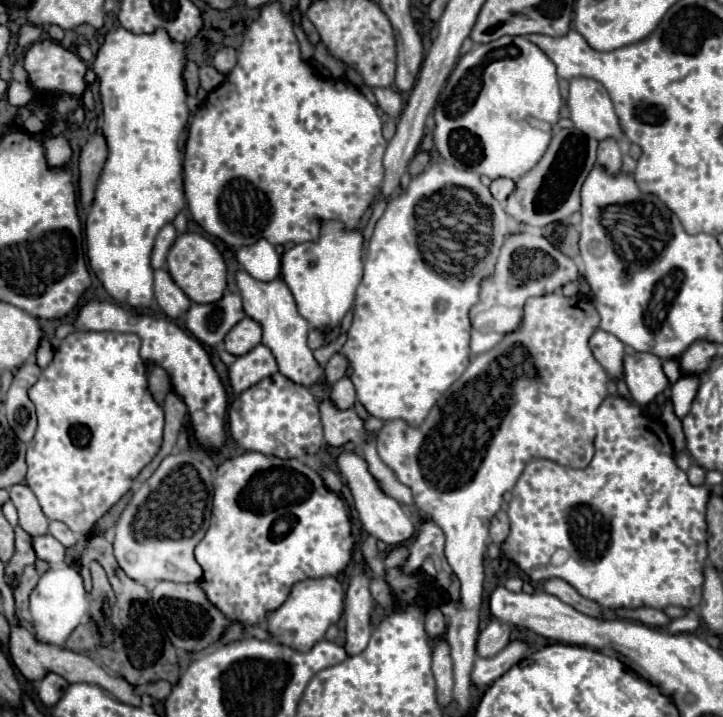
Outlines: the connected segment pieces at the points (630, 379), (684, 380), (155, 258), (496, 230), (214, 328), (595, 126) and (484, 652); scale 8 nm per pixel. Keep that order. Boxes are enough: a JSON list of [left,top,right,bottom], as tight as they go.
[[624,353,670,405],[670,375,700,417],[152,223,176,269],[342,163,510,427],[186,293,246,347],[568,79,622,141],[478,619,512,657]]

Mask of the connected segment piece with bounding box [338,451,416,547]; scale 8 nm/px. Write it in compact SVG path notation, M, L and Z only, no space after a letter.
M344 451L344 453L338 457L338 469L340 469L340 473L346 477L348 487L350 487L350 491L352 491L352 495L354 495L354 503L356 503L356 511L358 511L358 515L360 515L362 527L364 527L372 537L384 541L384 543L390 545L390 547L402 545L402 543L406 543L408 539L414 537L414 533L416 533L414 521L410 519L410 515L404 511L404 507L402 507L398 501L394 501L392 497L386 497L386 495L378 489L374 477L370 475L368 465L366 465L366 461L364 461L362 457L358 457L356 453Z

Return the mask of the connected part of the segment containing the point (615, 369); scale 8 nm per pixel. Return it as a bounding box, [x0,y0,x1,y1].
[590,329,624,379]

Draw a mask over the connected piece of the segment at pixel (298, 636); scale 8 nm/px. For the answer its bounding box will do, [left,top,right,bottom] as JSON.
[268,577,344,651]

